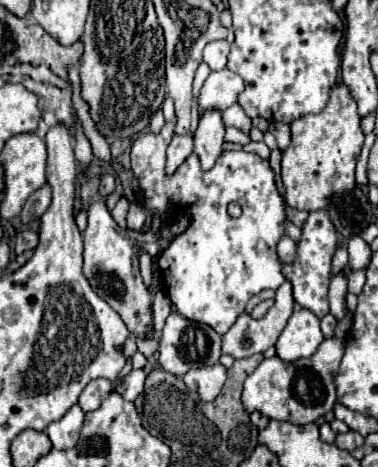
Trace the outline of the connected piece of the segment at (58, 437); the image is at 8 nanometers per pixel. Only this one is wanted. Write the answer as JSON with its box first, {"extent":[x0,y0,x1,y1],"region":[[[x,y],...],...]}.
{"extent":[47,404,85,450],"region":[[[75,404],[75,406],[71,406],[71,410],[61,420],[51,422],[47,426],[47,436],[53,444],[53,448],[59,448],[59,450],[73,448],[79,442],[83,418],[85,418],[85,412],[81,410],[79,404]]]}

